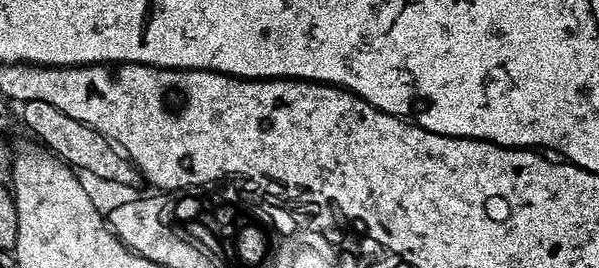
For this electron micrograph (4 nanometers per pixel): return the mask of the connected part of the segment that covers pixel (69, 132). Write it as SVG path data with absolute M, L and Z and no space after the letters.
M40 99L21 102L20 109L23 123L39 137L37 140L79 174L91 173L92 176L99 177L102 181L111 181L114 185L134 185L140 181L134 162L100 131L80 123L80 119L72 119L72 115L64 115L64 111Z

